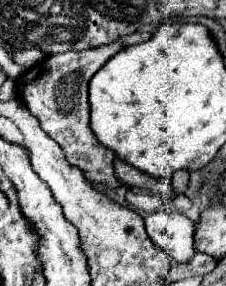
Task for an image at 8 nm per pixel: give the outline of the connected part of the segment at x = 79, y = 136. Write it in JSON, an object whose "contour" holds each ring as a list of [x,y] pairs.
{"contour":[[[121,42],[103,44],[97,48],[81,50],[81,52],[65,52],[65,54],[51,54],[39,66],[29,68],[17,80],[17,94],[21,102],[29,108],[29,112],[41,122],[41,128],[63,148],[67,162],[83,170],[85,178],[91,184],[101,184],[107,188],[123,186],[123,182],[115,176],[113,168],[113,152],[105,150],[93,138],[89,130],[89,102],[87,102],[87,86],[93,74],[107,64],[111,56],[115,56],[125,46]]]}

